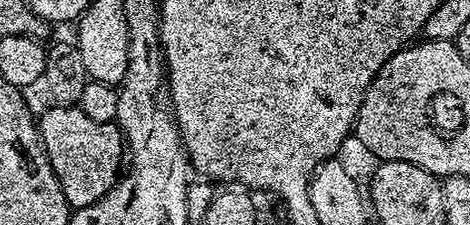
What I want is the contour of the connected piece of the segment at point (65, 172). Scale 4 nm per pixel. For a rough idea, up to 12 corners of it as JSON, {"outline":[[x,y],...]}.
{"outline":[[77,105],[38,116],[67,206],[119,182],[125,140]]}

